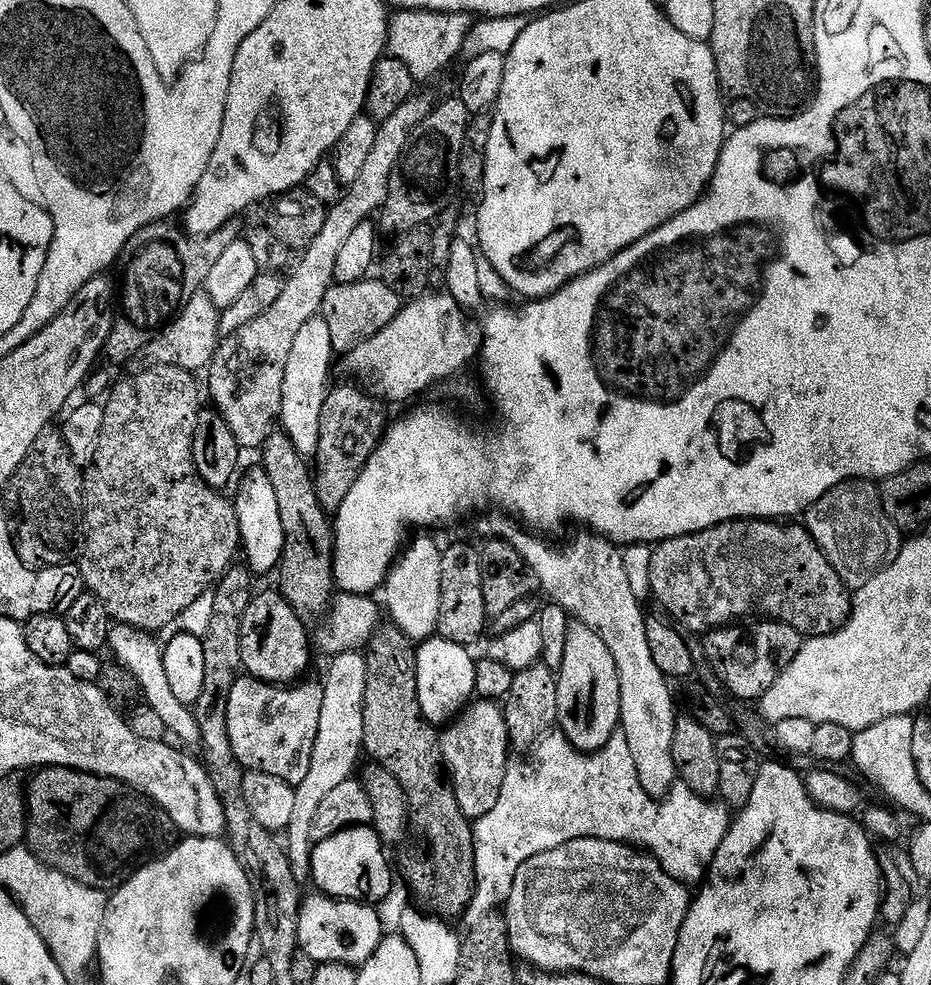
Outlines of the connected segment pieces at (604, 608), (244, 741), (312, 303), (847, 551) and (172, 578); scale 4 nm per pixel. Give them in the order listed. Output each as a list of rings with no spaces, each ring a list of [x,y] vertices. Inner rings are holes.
[[[496,515],[500,516],[484,516],[477,522],[476,532],[484,536],[480,538],[495,538],[512,544],[514,550],[522,554],[539,587],[540,584],[544,587],[547,599],[562,606],[573,621],[594,629],[606,644],[606,650],[610,650],[620,683],[620,728],[626,734],[626,742],[630,742],[638,782],[648,796],[667,797],[678,782],[671,749],[678,711],[672,701],[673,685],[669,677],[658,670],[650,655],[650,642],[646,642],[646,615],[640,609],[642,602],[630,590],[623,551],[591,530],[577,531],[580,533],[569,544],[559,548],[556,544],[547,544],[543,535],[518,526],[511,515]]]
[[[237,679],[230,691],[227,725],[230,746],[244,770],[270,774],[293,786],[306,779],[310,758],[314,758],[314,738],[318,738],[324,689],[319,683],[303,684],[277,686],[265,680]]]
[[[414,94],[402,102],[402,106],[398,106],[390,118],[379,121],[374,146],[370,146],[370,154],[366,154],[366,162],[362,162],[358,178],[350,181],[338,203],[328,208],[322,230],[314,242],[303,249],[301,256],[304,257],[297,262],[292,277],[284,280],[284,289],[282,294],[278,294],[278,302],[274,302],[266,314],[246,322],[246,326],[242,326],[242,330],[233,336],[224,336],[219,341],[219,347],[206,372],[208,392],[212,395],[211,403],[226,418],[226,426],[230,426],[230,434],[234,434],[241,450],[263,449],[272,434],[280,419],[282,378],[286,378],[286,358],[290,358],[294,337],[306,322],[323,309],[326,294],[334,283],[334,262],[343,243],[354,232],[354,226],[363,220],[372,220],[383,208],[390,194],[394,166],[404,153],[410,134],[431,114],[433,107],[434,100],[430,97]]]
[[[847,480],[834,486],[808,509],[806,527],[849,590],[866,586],[898,558],[902,547],[902,533],[886,514],[880,489],[871,480]]]
[[[158,365],[156,367],[145,367],[142,372],[138,373],[137,376],[132,376],[129,380],[124,380],[112,393],[109,394],[108,400],[103,401],[104,405],[104,417],[102,418],[102,434],[98,438],[98,446],[94,450],[94,458],[92,459],[91,464],[87,468],[83,469],[82,475],[84,477],[84,510],[86,513],[86,536],[88,532],[88,541],[83,541],[82,552],[84,548],[84,557],[81,560],[78,560],[78,567],[80,570],[80,576],[84,580],[84,587],[89,593],[95,595],[98,599],[103,602],[105,609],[108,611],[108,615],[111,616],[111,619],[115,621],[116,624],[126,624],[131,628],[136,628],[140,632],[146,632],[149,634],[160,634],[160,631],[164,627],[168,628],[172,626],[175,622],[175,619],[178,618],[184,610],[195,600],[198,600],[199,596],[204,592],[209,591],[217,583],[218,580],[224,575],[225,572],[229,569],[230,565],[235,561],[235,556],[241,551],[241,538],[239,530],[239,518],[238,514],[235,512],[235,506],[231,499],[224,497],[224,494],[221,494],[217,489],[206,486],[206,482],[202,482],[202,478],[199,474],[196,473],[196,467],[192,461],[192,443],[194,442],[194,426],[196,425],[196,419],[198,414],[202,410],[202,403],[200,404],[200,392],[196,389],[196,380],[197,378],[191,371],[186,369],[180,369],[178,366],[170,365]]]

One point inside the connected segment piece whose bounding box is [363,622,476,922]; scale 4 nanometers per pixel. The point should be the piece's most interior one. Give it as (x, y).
(441, 873)

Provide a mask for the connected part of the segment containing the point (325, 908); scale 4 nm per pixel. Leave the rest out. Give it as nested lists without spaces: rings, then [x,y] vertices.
[[[305,895],[300,905],[297,942],[299,951],[322,964],[365,964],[378,950],[380,941],[386,935],[384,924],[380,921],[377,909],[371,904],[354,900],[333,900],[331,896]]]

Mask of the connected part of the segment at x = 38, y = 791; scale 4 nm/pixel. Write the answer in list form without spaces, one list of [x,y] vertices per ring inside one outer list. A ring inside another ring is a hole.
[[[51,766],[39,769],[33,776],[36,777],[32,781],[29,779],[26,784],[26,799],[28,802],[26,846],[42,863],[49,864],[54,870],[74,878],[74,882],[82,882],[86,886],[101,890],[115,890],[123,886],[138,869],[146,864],[151,864],[153,860],[163,856],[165,852],[173,847],[174,839],[172,840],[172,835],[177,835],[178,829],[170,818],[170,814],[166,814],[166,810],[162,810],[157,804],[152,803],[141,793],[129,788],[122,781],[111,780],[109,776],[95,776],[93,772],[79,772],[77,768],[54,768]]]

